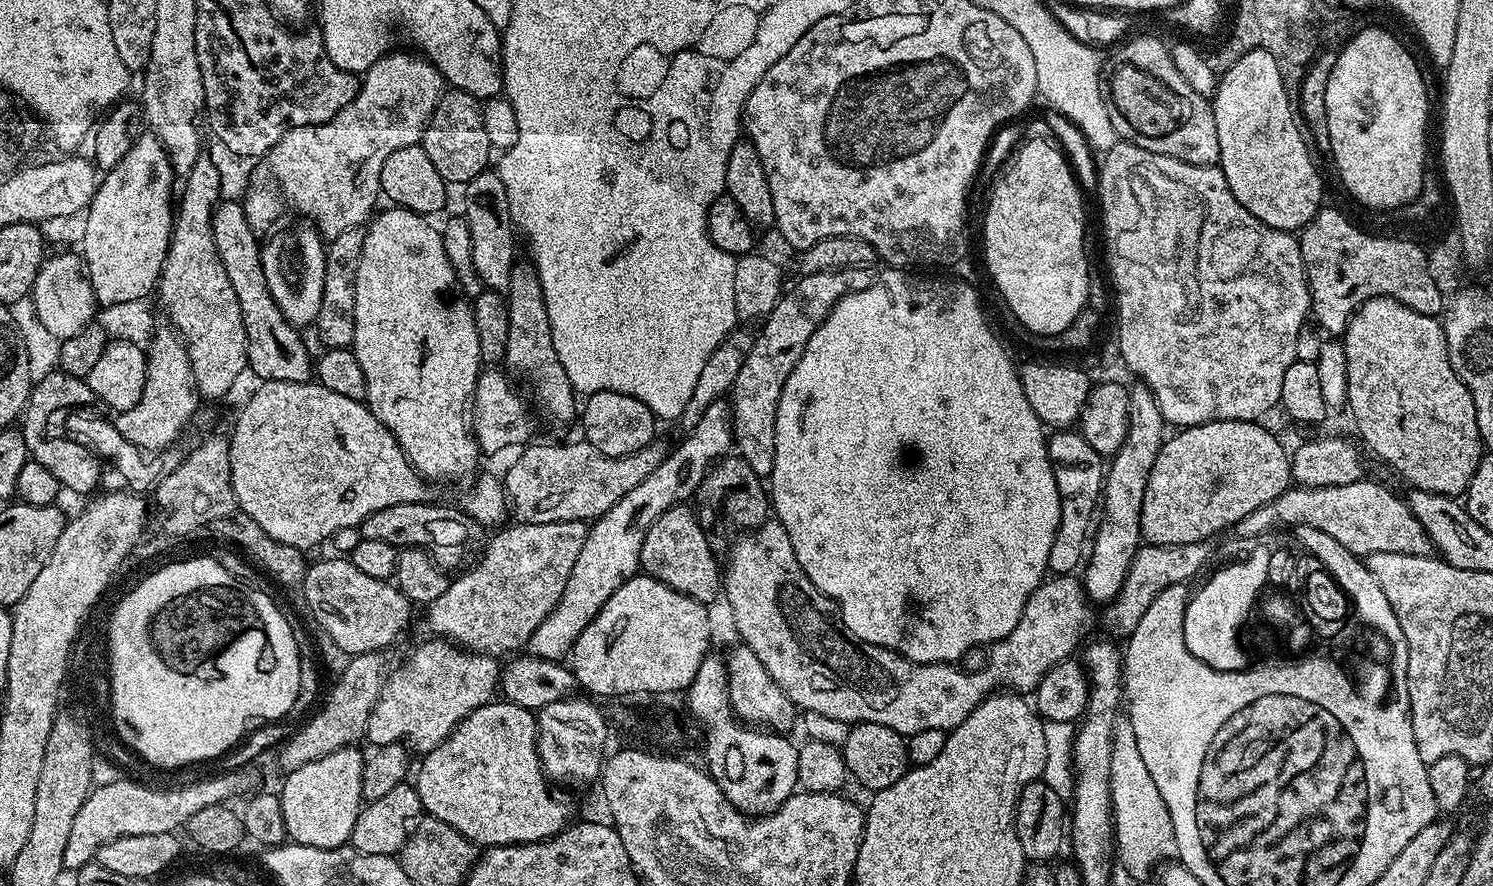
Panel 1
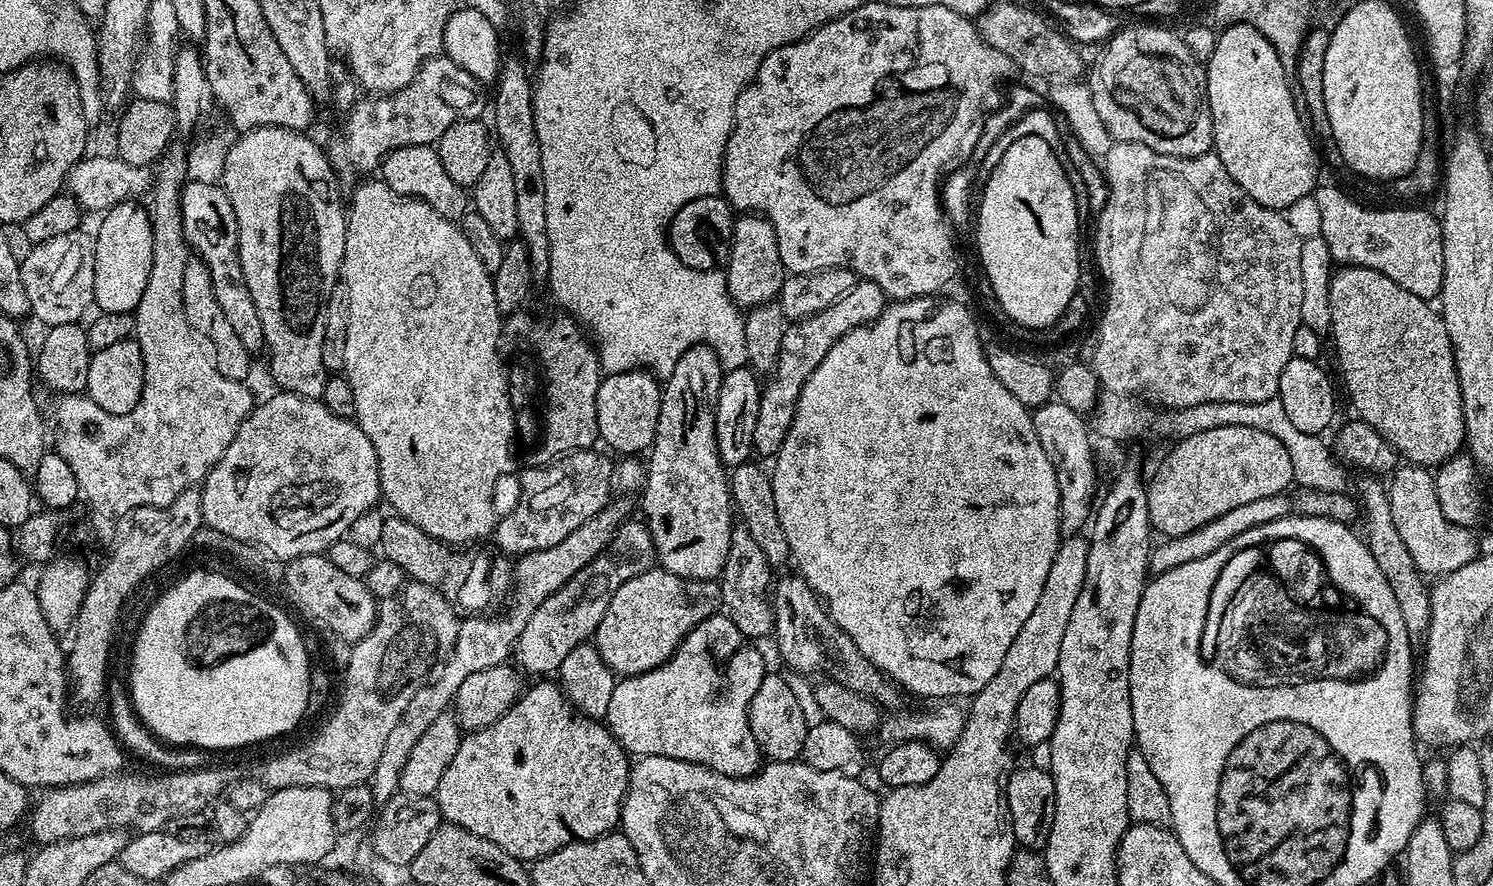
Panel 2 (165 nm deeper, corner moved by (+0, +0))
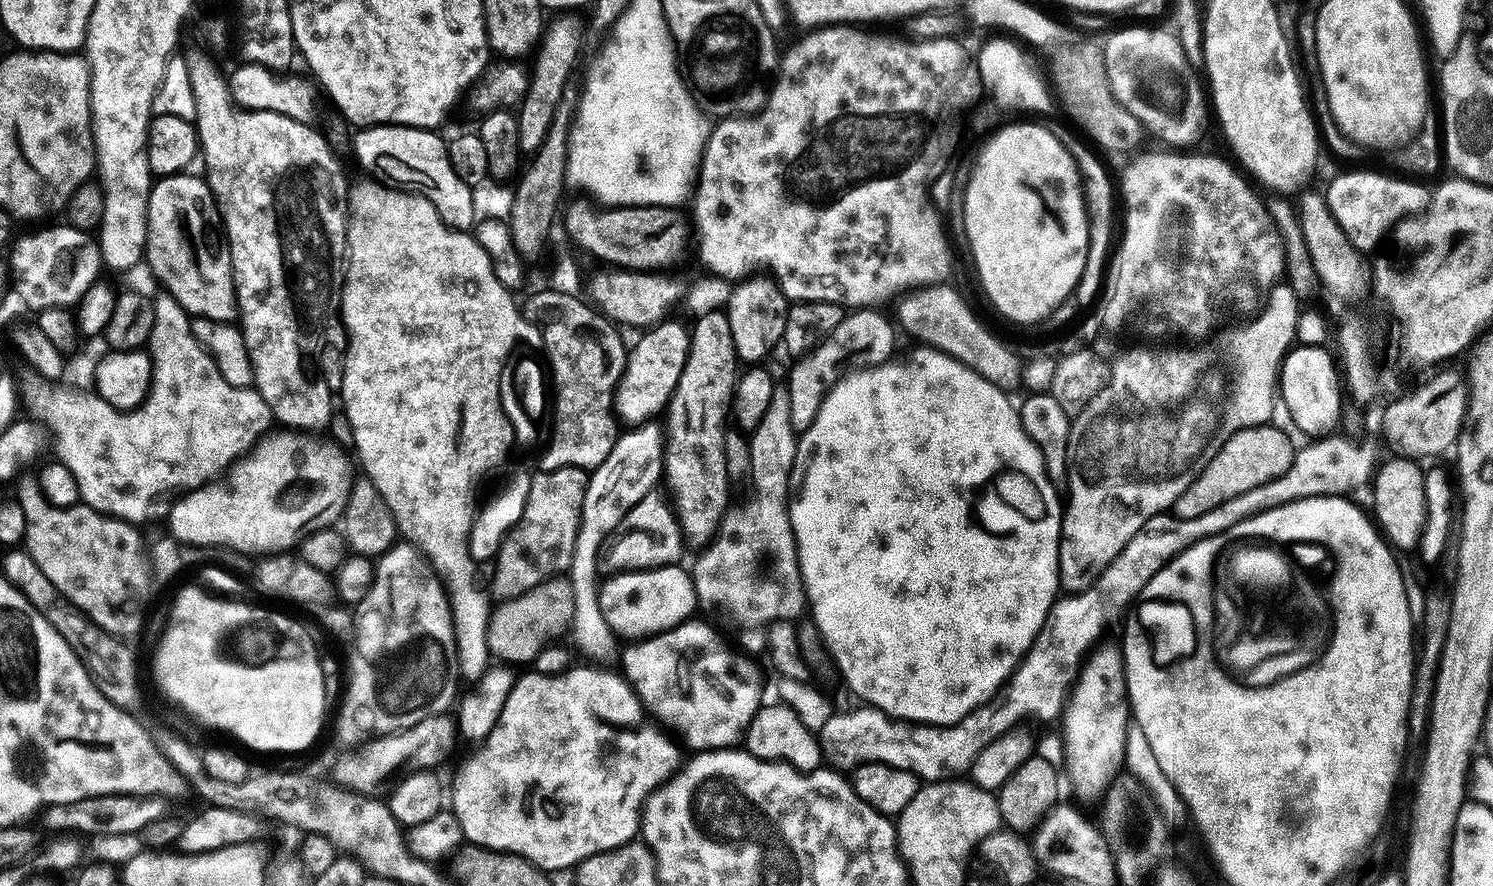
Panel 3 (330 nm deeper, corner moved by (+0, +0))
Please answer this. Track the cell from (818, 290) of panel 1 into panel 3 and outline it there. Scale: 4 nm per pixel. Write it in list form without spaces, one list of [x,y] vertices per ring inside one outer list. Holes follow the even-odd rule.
[[[857,307],[844,315],[842,322],[834,326],[832,333],[822,343],[805,352],[793,363],[796,365],[789,370],[786,383],[790,394],[790,422],[795,432],[798,434],[805,432],[812,425],[824,397],[842,375],[840,363],[843,360],[848,360],[851,356],[858,355],[859,352],[868,352],[867,363],[869,365],[882,364],[893,359],[892,351],[896,348],[897,332],[894,324],[893,328],[891,322],[875,307]]]

